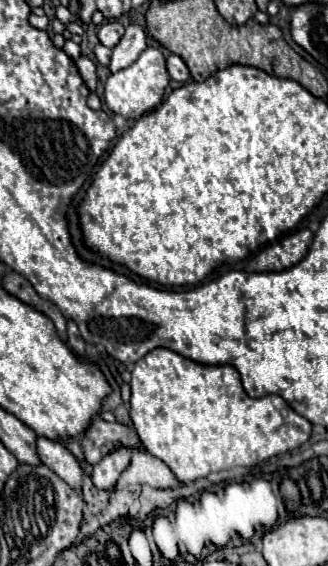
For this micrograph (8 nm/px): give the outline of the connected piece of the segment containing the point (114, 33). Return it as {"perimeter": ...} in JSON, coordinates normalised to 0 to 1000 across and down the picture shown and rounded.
{"perimeter":[[[329,37],[299,55],[299,69],[323,83],[348,83],[366,72],[372,62],[378,62],[378,44],[360,41],[360,37]]]}

